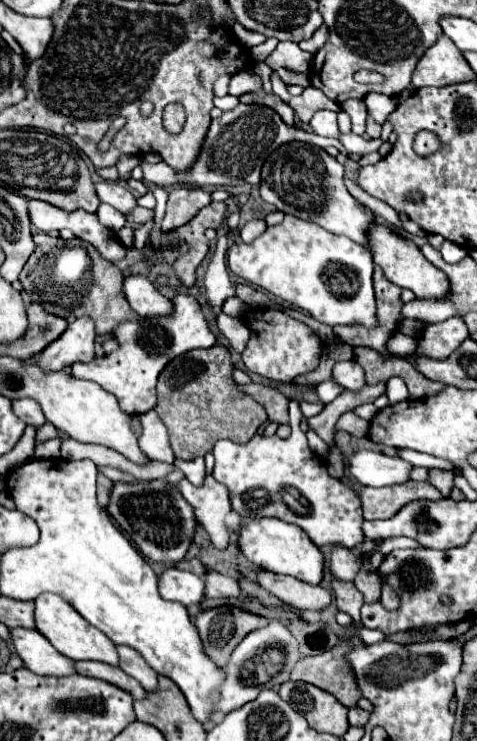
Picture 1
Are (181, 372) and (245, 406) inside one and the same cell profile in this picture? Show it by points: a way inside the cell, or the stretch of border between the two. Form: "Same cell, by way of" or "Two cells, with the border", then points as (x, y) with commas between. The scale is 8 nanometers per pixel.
Same cell, by way of (243, 406)

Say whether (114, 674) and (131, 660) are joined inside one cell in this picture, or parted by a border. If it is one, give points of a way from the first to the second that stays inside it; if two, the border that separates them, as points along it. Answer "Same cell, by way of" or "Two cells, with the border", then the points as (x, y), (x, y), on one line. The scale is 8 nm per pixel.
Two cells, with the border (118, 666), (125, 673), (127, 673), (128, 676), (134, 677), (137, 681), (139, 681), (139, 683), (143, 686), (143, 689), (146, 689), (148, 692)

